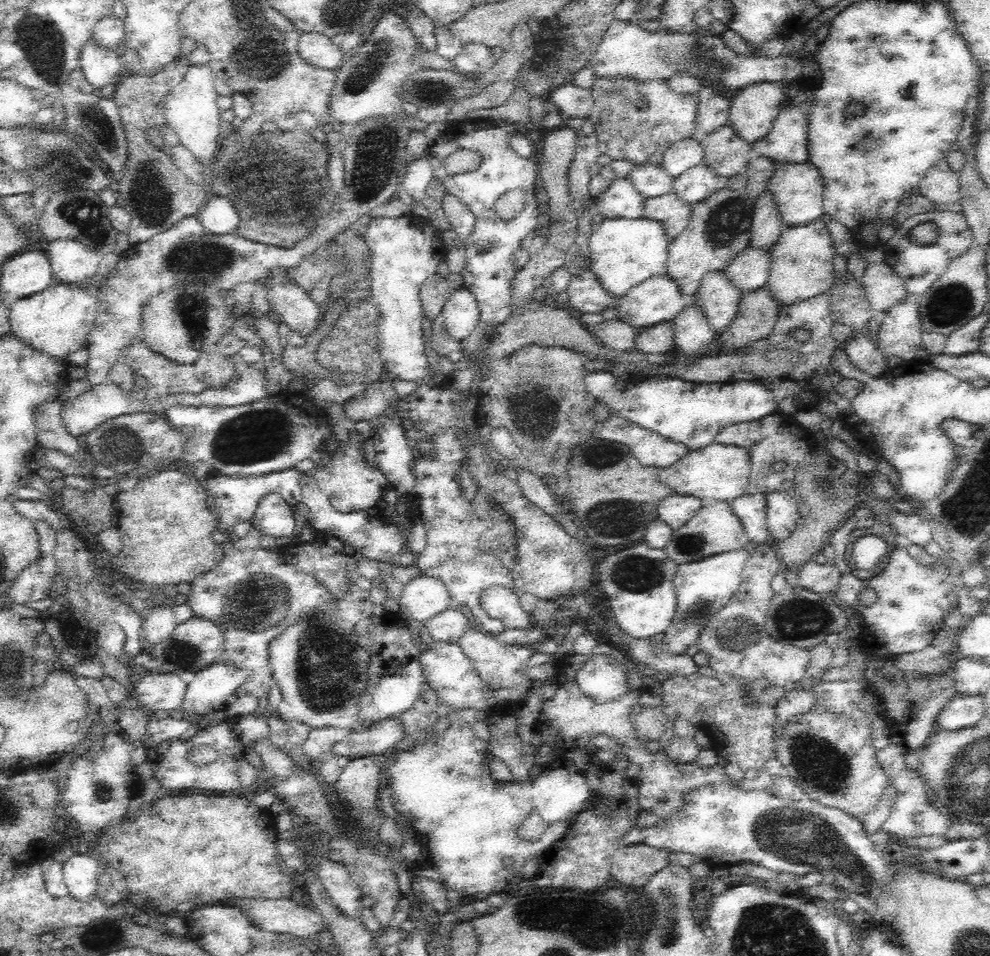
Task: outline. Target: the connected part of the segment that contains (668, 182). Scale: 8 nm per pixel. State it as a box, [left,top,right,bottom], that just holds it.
[627,164,675,199]

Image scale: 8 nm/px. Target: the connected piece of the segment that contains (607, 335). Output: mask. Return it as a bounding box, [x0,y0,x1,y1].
[588,319,637,351]

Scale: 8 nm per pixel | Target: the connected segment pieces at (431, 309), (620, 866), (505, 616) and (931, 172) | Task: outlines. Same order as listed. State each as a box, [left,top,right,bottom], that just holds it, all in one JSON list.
[[420,272,454,321],[610,843,670,886],[480,586,534,630],[918,158,960,206]]

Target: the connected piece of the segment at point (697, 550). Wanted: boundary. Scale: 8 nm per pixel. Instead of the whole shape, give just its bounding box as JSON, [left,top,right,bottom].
[664,500,751,565]

